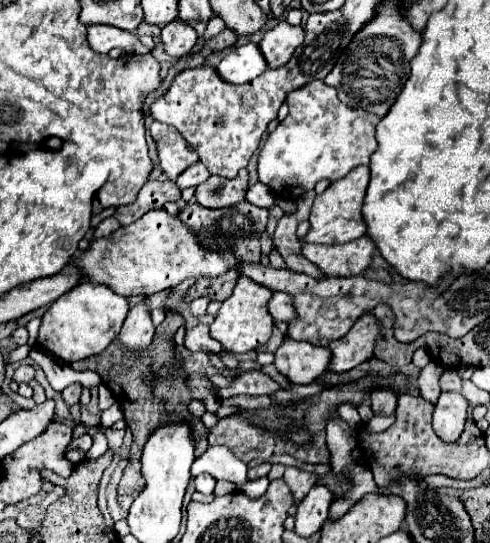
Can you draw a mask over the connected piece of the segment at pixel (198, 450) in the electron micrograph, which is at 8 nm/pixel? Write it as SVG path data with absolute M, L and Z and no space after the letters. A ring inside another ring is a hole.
M167 310L165 320L155 330L153 344L145 352L125 352L125 348L121 348L121 342L117 338L113 344L109 344L109 348L105 352L101 352L101 356L93 356L93 358L87 358L87 360L81 360L81 362L73 362L75 370L99 372L99 376L103 378L103 384L119 400L119 406L123 408L123 414L125 414L125 420L127 420L127 426L131 426L133 446L131 446L129 466L125 468L125 474L119 482L119 490L117 490L119 494L133 494L133 492L139 492L145 486L145 480L141 476L141 448L145 446L145 440L149 438L149 432L153 432L169 419L183 419L191 425L193 440L195 440L195 456L201 456L209 448L209 444L207 444L209 429L201 422L200 418L195 418L185 410L185 406L191 402L189 390L187 390L187 374L179 366L173 366L173 358L175 358L173 334L183 324L185 324L185 320L179 312ZM143 372L153 372L157 376L157 394L153 394L151 398L147 398L149 390L143 384Z

